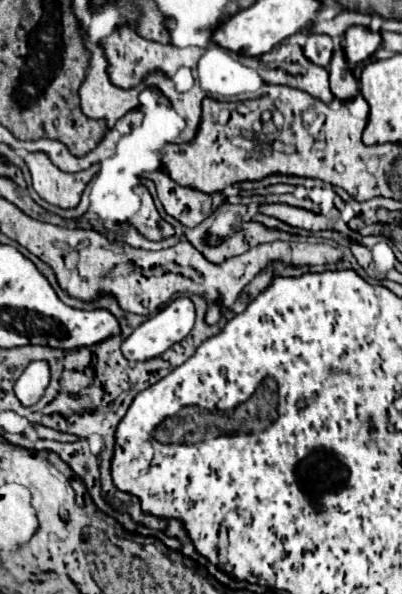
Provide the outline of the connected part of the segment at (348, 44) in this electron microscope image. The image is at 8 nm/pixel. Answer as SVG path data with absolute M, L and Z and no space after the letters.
M351 26L343 32L339 44L345 54L345 60L349 64L359 64L363 60L369 60L371 54L379 48L381 36L379 32L369 32L363 26Z

